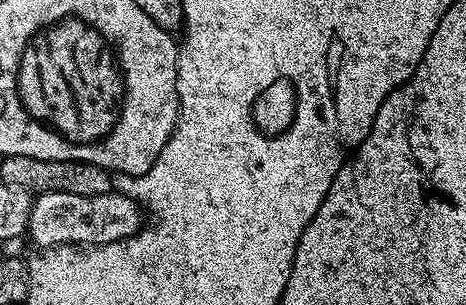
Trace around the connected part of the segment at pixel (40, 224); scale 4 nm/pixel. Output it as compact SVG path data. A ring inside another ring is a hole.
M118 190L96 196L64 192L38 193L31 206L27 232L43 250L60 244L108 244L124 240L127 236L134 236L145 220L144 213L142 216L138 206L130 200L132 197L127 196L122 196Z

